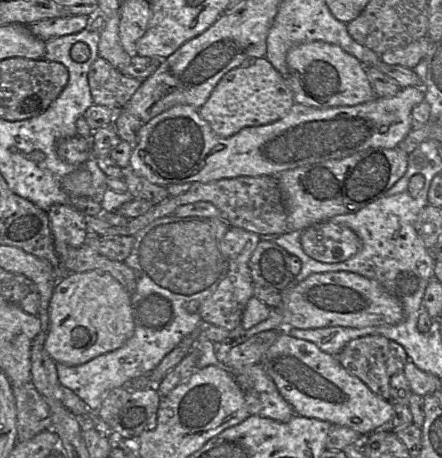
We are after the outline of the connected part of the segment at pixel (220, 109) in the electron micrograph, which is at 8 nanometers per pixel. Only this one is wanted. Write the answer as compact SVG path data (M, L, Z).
M264 57L248 60L240 67L227 72L199 112L218 136L228 138L243 128L262 126L280 120L294 104L287 81Z

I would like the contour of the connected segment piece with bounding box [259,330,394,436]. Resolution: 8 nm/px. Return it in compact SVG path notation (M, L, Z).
M287 330L281 331L259 364L296 415L327 421L333 426L346 426L362 436L387 428L393 418L391 401L373 393L344 369L337 357L321 351L310 341L290 336Z

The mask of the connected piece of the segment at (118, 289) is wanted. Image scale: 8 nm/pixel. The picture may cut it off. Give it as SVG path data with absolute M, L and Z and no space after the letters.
M67 273L58 280L49 308L49 329L44 348L55 363L85 364L122 347L134 332L130 294L109 273Z

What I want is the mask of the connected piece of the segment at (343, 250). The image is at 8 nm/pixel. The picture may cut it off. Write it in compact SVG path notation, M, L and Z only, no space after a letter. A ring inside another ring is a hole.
M329 220L304 229L300 242L309 257L323 263L344 262L355 255L362 245L352 229Z

